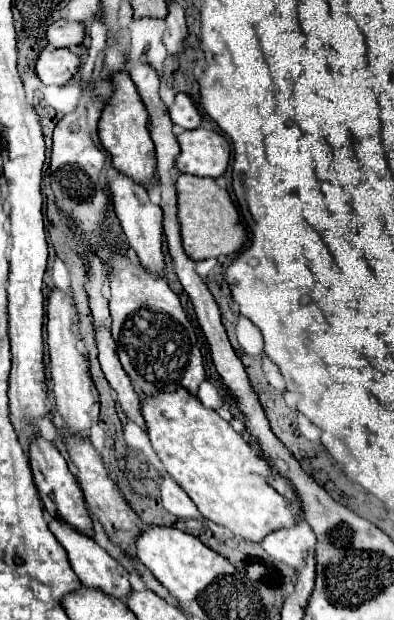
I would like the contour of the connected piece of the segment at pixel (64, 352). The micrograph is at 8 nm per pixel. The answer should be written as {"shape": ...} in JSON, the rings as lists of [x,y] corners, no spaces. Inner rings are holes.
{"shape":[[[52,288],[48,294],[48,304],[46,304],[46,316],[48,316],[48,346],[50,346],[50,362],[52,362],[52,382],[54,382],[54,396],[56,396],[56,406],[58,412],[62,414],[64,422],[68,424],[68,430],[78,436],[88,436],[92,422],[98,418],[100,402],[98,402],[98,390],[94,388],[94,382],[88,374],[88,364],[86,356],[78,350],[78,334],[74,334],[74,300],[66,292]]]}

